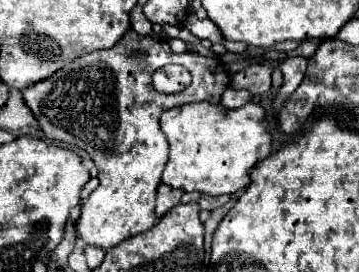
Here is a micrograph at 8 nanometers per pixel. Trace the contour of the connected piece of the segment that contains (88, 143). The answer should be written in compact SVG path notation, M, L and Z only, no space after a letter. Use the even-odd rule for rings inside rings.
M129 29L115 47L81 55L73 59L73 63L67 63L61 71L53 73L49 79L43 79L41 83L35 83L33 87L25 87L25 91L21 91L27 107L37 117L39 131L43 131L49 141L69 143L77 149L87 151L99 169L99 187L89 195L87 201L83 201L81 217L77 221L77 235L83 237L85 243L97 245L107 251L137 233L149 231L155 225L155 193L169 157L169 143L159 125L163 107L179 107L197 101L219 103L225 87L229 87L229 73L219 59L201 57L191 51L177 55L171 51L167 41L153 39L149 35L139 35ZM181 59L191 59L191 85L179 93L157 91L151 83L151 75L159 67L165 67L169 63L181 63Z

